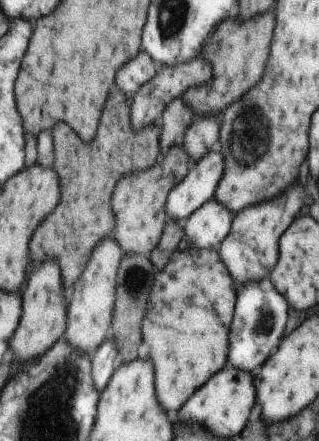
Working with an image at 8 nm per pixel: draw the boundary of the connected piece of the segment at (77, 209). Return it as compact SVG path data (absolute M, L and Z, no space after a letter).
M113 89L113 93L109 93L109 101L105 101L104 113L100 116L99 127L91 141L84 141L79 134L75 135L65 123L57 125L57 129L53 129L52 169L57 169L57 173L59 173L60 201L53 208L51 215L37 229L37 237L33 237L33 261L37 261L35 263L37 265L41 261L53 259L61 265L67 301L70 300L72 284L83 275L83 269L91 259L91 253L95 251L96 245L101 240L105 240L105 237L114 238L116 217L113 214L113 196L121 177L125 177L125 173L135 173L141 169L152 168L153 164L161 161L162 124L153 123L141 131L133 129L132 99L132 95L125 96L125 93L119 93L117 89Z

